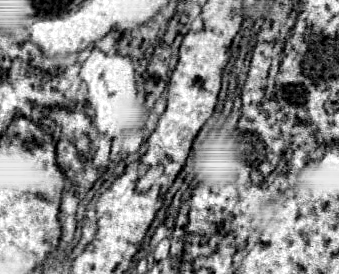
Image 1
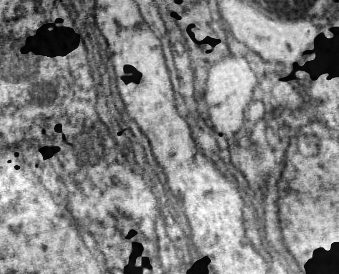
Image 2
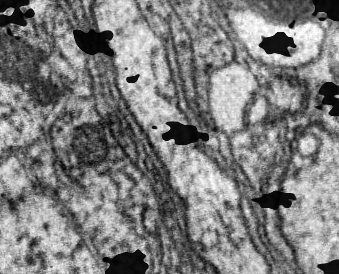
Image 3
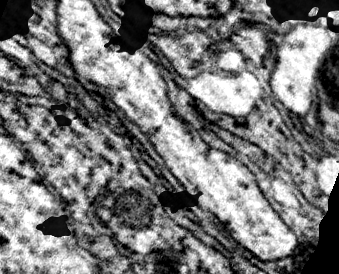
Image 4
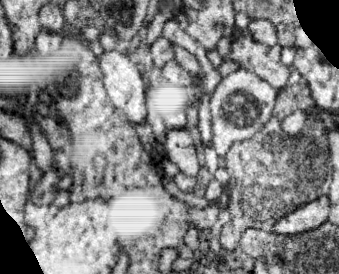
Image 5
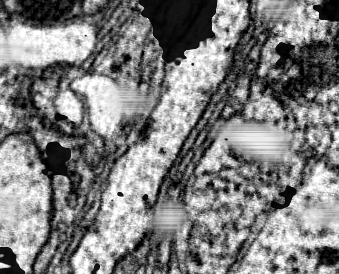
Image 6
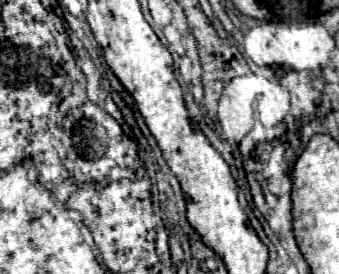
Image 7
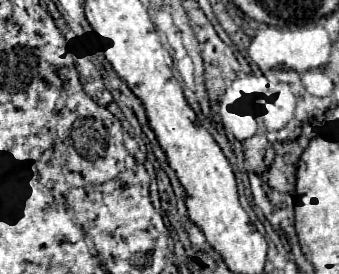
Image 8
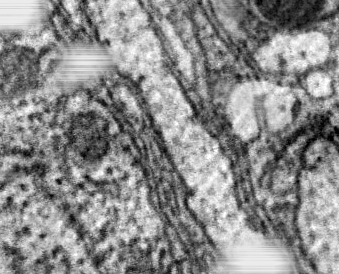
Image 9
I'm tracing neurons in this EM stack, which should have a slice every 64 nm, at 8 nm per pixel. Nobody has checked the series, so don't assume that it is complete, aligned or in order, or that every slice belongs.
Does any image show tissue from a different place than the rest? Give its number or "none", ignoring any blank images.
5

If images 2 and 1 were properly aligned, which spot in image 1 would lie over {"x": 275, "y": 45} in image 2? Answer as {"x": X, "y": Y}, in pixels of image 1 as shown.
{"x": 63, "y": 45}

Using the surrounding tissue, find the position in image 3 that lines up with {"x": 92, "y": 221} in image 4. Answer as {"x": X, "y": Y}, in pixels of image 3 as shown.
{"x": 63, "y": 177}

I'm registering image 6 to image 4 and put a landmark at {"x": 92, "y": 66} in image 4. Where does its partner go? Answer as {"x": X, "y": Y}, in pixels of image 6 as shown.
{"x": 131, "y": 234}

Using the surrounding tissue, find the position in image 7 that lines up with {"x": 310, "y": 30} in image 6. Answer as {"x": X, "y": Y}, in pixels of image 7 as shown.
{"x": 28, "y": 30}

